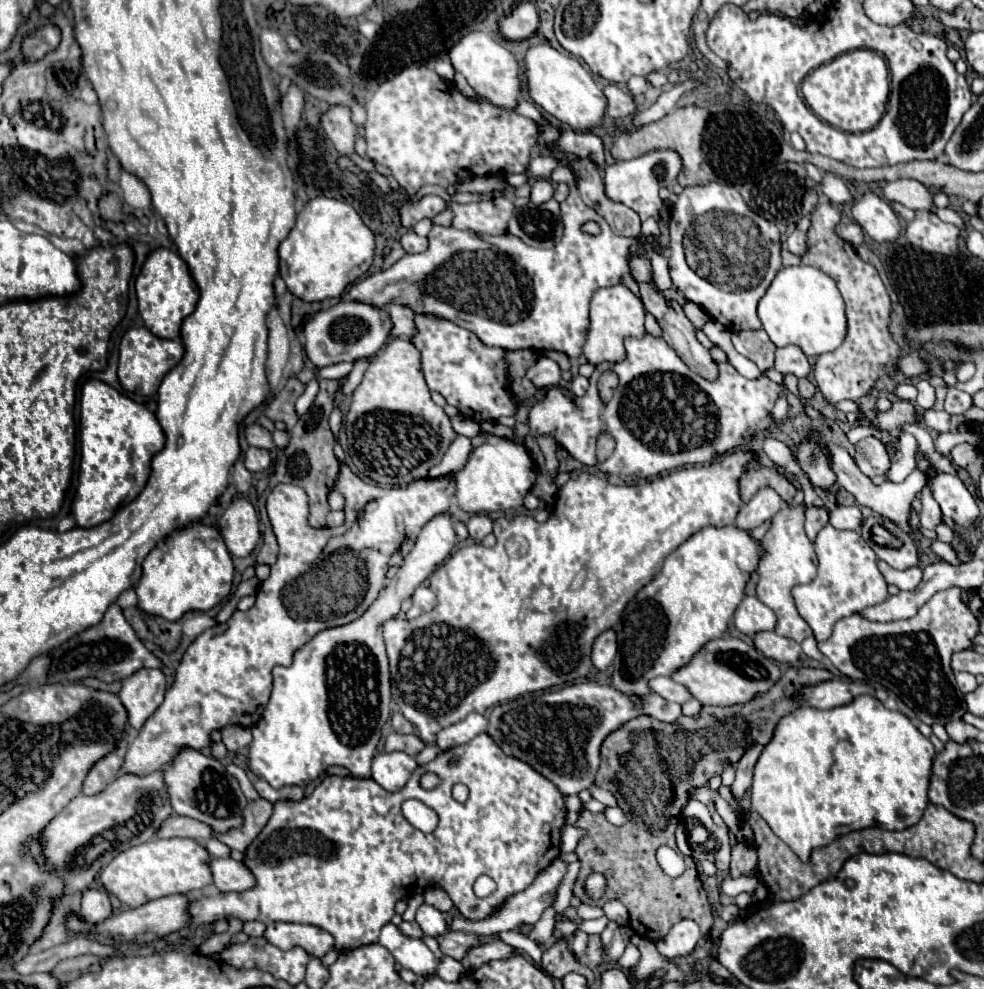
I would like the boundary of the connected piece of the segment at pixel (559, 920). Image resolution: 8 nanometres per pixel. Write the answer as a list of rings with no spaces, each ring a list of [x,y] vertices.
[[[557,912],[555,914],[555,928],[553,928],[555,940],[571,942],[577,930],[579,930],[579,924],[573,918],[569,918],[565,912]]]

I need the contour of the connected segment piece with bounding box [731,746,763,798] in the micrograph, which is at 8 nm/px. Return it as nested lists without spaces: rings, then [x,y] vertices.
[[[753,746],[751,750],[747,750],[747,752],[743,754],[743,758],[739,760],[739,764],[735,766],[737,776],[735,776],[735,780],[731,785],[731,792],[734,797],[741,798],[749,786],[751,786],[753,766],[755,766],[762,752],[763,748],[761,748],[761,746]]]

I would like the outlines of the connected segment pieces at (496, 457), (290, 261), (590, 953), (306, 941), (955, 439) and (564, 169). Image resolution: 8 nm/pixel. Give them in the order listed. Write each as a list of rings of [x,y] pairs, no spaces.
[[[493,438],[475,448],[463,470],[455,474],[457,502],[469,514],[491,514],[523,506],[525,494],[535,482],[535,464],[523,444],[505,438]]]
[[[317,196],[303,206],[289,236],[279,244],[279,274],[287,290],[305,302],[335,298],[369,270],[373,252],[373,232],[363,224],[355,208],[335,198]]]
[[[589,936],[589,950],[587,950],[587,960],[595,966],[601,964],[601,942],[599,936]]]
[[[273,922],[265,928],[263,936],[267,938],[269,944],[281,950],[301,946],[309,956],[315,956],[315,958],[323,958],[335,946],[335,940],[329,932],[311,924]]]
[[[939,434],[939,438],[935,440],[935,448],[937,448],[937,452],[941,452],[941,454],[949,454],[951,452],[951,448],[955,446],[955,444],[959,444],[961,442],[961,436],[959,434]]]
[[[559,164],[553,170],[553,174],[551,174],[551,182],[567,182],[567,184],[573,184],[575,182],[575,174],[573,174],[573,170],[567,164]]]

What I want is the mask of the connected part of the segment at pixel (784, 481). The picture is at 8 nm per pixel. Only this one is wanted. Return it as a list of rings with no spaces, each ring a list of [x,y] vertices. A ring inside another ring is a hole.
[[[755,466],[755,468],[749,468],[745,472],[745,476],[741,476],[739,480],[739,496],[741,496],[741,502],[747,504],[757,490],[761,488],[773,488],[783,502],[791,502],[795,492],[797,492],[797,486],[781,472],[773,470],[773,468],[767,468],[767,466]]]

